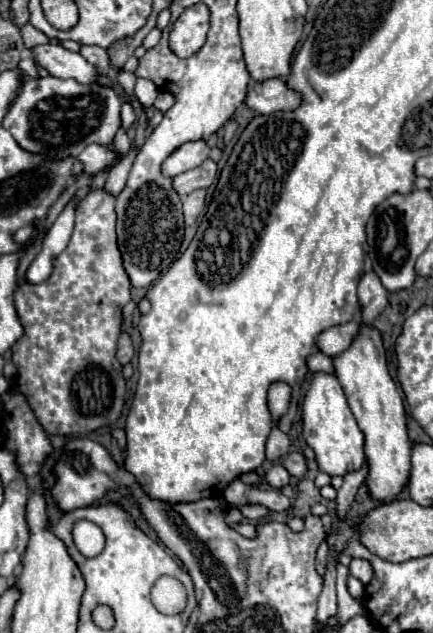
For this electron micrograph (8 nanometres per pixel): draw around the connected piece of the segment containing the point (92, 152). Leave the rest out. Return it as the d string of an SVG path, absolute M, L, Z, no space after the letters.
M88 145L80 153L78 159L84 163L84 173L96 175L104 165L110 165L114 157L116 157L116 153L114 151L106 151L104 145Z

